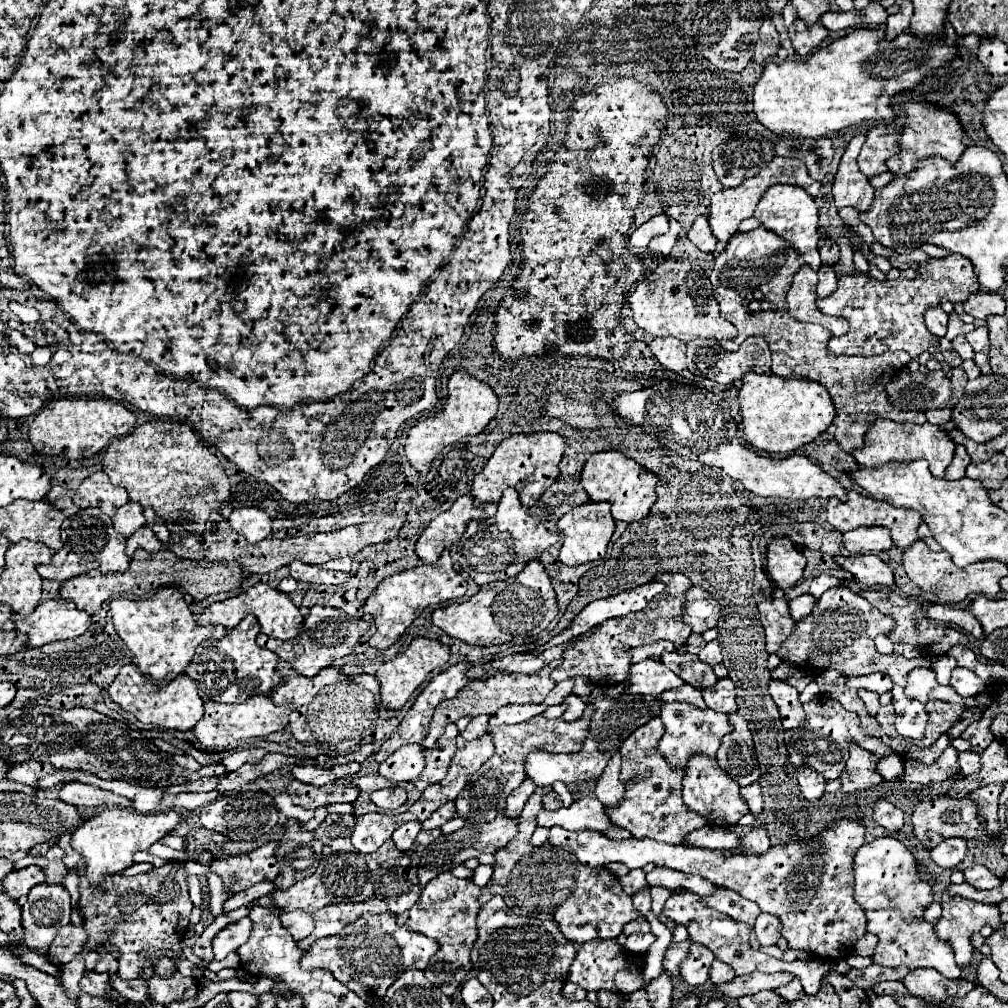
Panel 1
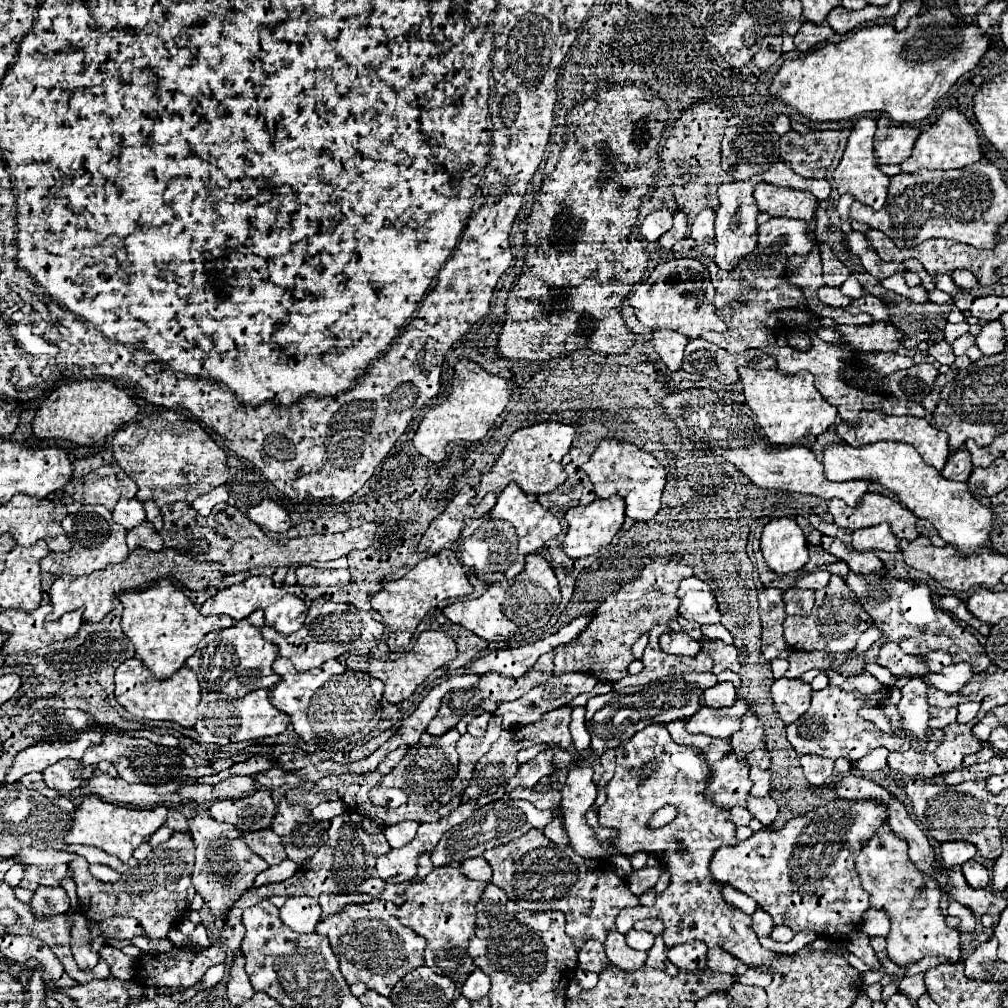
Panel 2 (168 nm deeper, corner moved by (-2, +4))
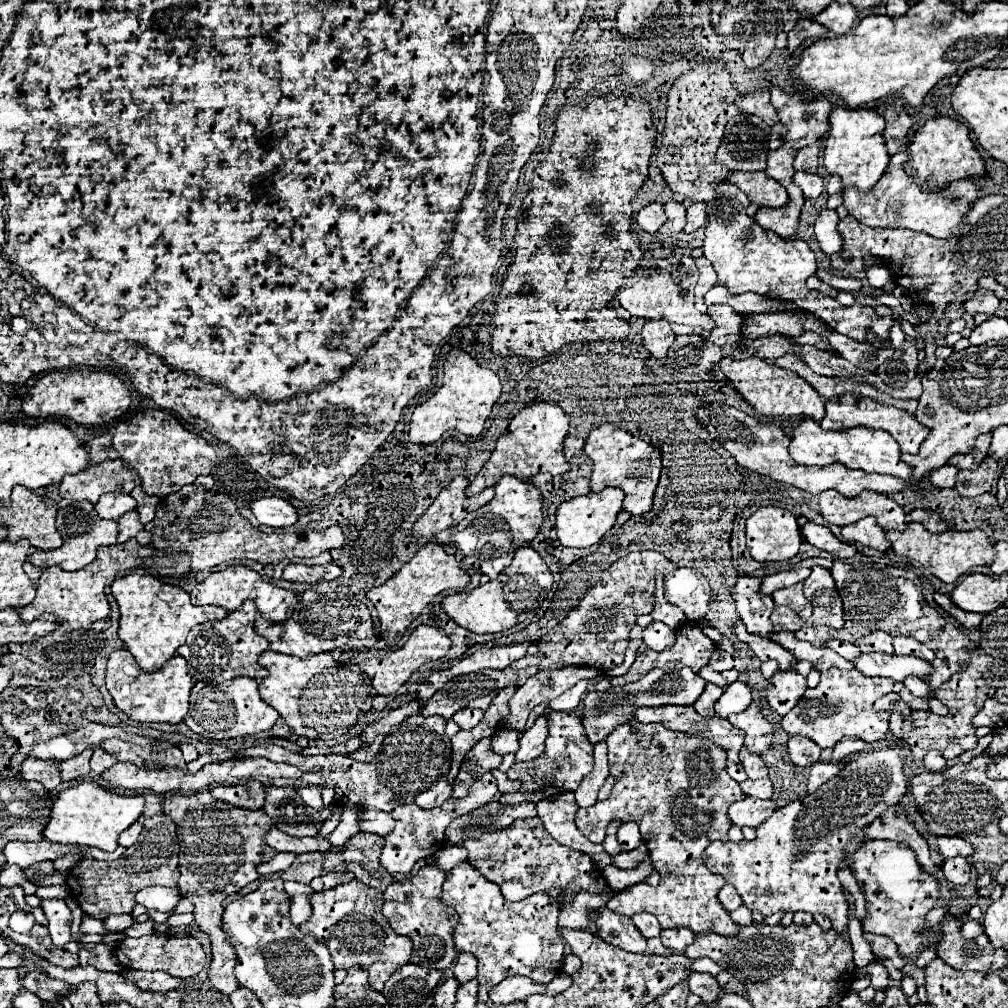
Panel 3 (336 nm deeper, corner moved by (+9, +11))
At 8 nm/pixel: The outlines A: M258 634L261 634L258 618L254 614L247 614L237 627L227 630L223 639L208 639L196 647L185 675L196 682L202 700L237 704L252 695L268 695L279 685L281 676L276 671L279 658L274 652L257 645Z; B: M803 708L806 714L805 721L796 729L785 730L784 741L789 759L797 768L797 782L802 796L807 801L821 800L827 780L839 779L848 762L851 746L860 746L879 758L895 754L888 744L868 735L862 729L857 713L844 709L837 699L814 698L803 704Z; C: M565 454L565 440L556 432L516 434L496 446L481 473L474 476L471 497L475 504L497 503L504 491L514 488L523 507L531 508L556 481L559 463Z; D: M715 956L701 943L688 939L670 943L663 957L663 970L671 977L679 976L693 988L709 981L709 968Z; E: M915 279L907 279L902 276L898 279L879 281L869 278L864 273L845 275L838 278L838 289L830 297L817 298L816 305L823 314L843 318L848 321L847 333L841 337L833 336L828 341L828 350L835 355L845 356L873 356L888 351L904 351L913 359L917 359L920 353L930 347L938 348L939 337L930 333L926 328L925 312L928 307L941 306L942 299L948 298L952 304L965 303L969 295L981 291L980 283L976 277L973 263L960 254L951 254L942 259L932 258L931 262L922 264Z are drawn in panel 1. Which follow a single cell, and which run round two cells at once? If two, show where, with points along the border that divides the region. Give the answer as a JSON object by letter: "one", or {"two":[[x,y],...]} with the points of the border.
{"A":"one","B":{"two":[[797,768],[802,764],[812,766],[826,780]]},"C":"one","D":{"two":[[691,942],[687,954],[679,963],[679,975]]},"E":"one"}

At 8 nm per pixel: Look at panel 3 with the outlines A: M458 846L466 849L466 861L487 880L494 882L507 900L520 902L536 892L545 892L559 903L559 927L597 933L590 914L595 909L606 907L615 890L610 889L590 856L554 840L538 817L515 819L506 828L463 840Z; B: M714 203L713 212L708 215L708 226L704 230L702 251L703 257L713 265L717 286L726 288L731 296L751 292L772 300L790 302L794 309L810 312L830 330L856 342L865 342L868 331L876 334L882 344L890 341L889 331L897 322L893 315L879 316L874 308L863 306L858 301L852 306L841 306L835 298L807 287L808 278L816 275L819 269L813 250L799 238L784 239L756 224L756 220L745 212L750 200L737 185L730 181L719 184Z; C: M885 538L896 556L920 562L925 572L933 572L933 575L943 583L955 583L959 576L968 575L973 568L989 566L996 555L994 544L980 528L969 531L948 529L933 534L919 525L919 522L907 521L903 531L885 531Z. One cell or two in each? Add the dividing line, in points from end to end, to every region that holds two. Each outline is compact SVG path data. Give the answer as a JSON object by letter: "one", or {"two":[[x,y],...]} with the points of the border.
{"A":{"two":[[611,890],[605,894],[582,890],[569,903],[563,904],[560,907]]},"B":"one","C":"one"}

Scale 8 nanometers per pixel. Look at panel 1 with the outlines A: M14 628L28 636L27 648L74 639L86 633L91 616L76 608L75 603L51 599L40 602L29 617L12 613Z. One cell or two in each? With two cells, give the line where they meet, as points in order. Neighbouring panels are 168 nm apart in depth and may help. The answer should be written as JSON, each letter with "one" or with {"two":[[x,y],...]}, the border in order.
{"A":"one"}

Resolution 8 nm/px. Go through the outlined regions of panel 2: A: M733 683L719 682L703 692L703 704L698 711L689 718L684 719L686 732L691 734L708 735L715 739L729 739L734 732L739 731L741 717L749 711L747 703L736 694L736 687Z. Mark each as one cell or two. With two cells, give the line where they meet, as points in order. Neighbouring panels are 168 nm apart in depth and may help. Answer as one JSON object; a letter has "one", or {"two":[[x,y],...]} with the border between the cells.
{"A":{"two":[[738,697],[729,706],[713,708],[703,704]]}}

